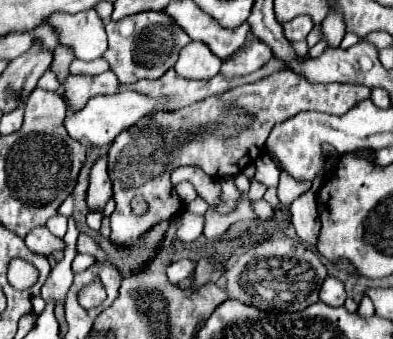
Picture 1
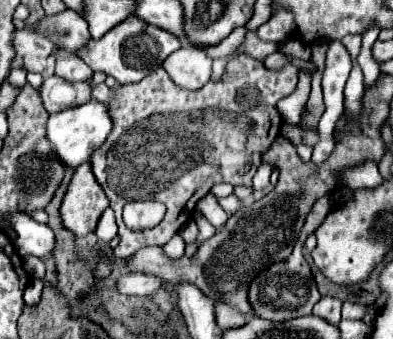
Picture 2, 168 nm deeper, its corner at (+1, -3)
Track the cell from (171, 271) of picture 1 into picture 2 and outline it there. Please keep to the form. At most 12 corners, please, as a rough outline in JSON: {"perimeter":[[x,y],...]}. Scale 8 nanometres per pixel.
{"perimeter":[[157,275],[119,277],[125,295],[153,295],[163,287]]}

